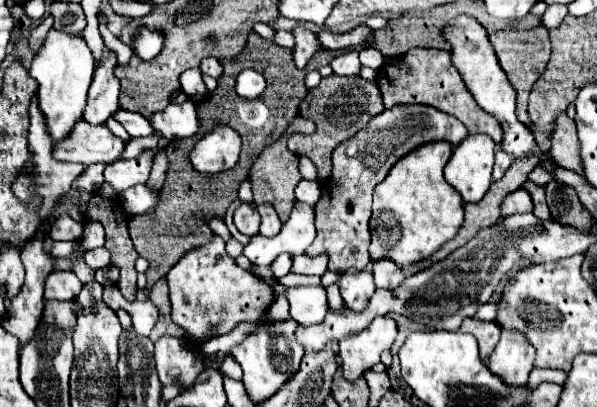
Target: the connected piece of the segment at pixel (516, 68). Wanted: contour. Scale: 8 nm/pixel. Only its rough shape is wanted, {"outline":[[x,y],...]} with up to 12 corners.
{"outline":[[549,30],[493,32],[491,46],[517,90],[517,118],[549,62]]}

